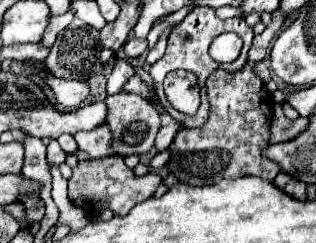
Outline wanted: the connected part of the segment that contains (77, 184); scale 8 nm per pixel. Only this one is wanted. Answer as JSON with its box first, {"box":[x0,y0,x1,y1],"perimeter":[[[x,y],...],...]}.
{"box":[69,156,163,216],"perimeter":[[[107,156],[89,162],[79,162],[79,166],[73,170],[73,176],[69,180],[69,198],[73,204],[85,208],[89,214],[99,214],[101,210],[109,208],[113,210],[113,214],[125,216],[137,202],[151,198],[161,182],[163,178],[155,172],[147,172],[145,176],[135,176],[133,170],[125,166],[121,156]]]}

